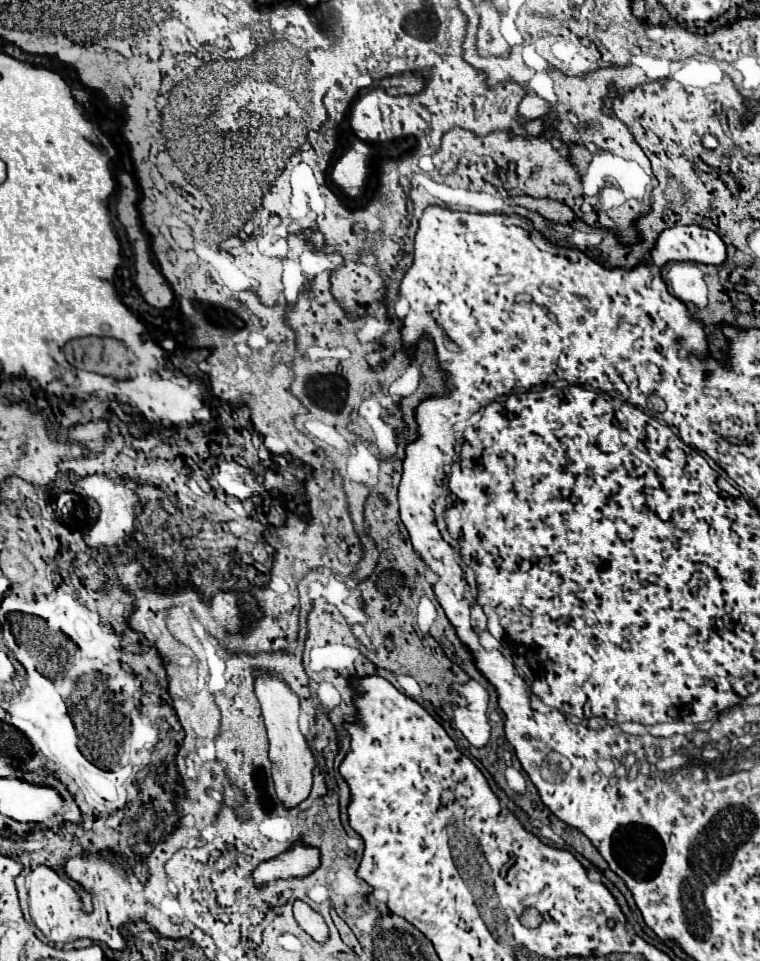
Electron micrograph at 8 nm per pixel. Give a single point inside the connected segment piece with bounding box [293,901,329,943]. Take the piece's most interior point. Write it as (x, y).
(312, 923)

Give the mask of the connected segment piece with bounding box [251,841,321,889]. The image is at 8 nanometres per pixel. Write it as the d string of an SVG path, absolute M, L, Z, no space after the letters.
M295 841L289 849L285 849L283 853L261 861L251 879L255 883L257 889L261 889L263 885L269 885L273 881L279 879L293 879L293 877L307 877L313 871L317 871L321 865L321 853L317 847L313 845L305 845L303 841Z

